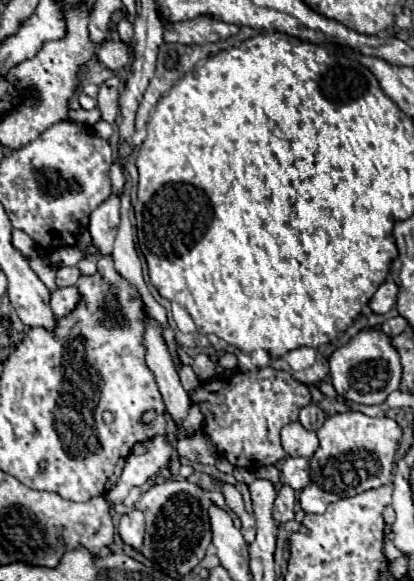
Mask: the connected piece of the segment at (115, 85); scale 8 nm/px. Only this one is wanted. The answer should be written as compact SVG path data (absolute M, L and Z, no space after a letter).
M110 77L100 85L98 91L98 109L101 119L112 124L118 116L118 95L120 95L122 81L118 77Z

